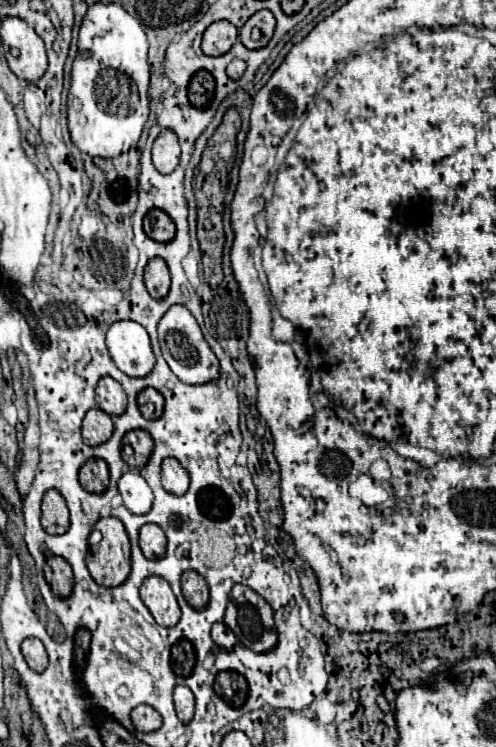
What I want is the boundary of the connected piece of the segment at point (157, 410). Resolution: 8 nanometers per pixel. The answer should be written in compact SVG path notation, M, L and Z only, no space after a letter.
M145 389L139 393L137 397L137 403L139 403L139 409L143 413L145 419L153 421L153 419L159 419L163 415L163 407L165 407L165 399L161 397L159 391L155 389Z

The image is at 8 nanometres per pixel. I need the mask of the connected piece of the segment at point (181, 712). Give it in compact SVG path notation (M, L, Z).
M179 685L173 693L173 699L175 699L175 709L177 709L177 717L183 721L183 723L189 723L193 719L193 713L195 713L195 697L191 693L189 687L183 687Z

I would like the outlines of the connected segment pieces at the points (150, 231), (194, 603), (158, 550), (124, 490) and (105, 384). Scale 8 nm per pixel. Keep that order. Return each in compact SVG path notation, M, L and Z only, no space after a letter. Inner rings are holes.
M159 209L149 211L149 217L145 217L143 229L157 243L169 243L175 237L175 225L173 225L171 217L161 213Z
M185 571L181 577L181 587L187 603L193 609L205 609L209 603L209 587L207 581L195 573L195 571Z
M143 525L139 531L139 545L147 559L161 559L165 557L167 537L157 525Z
M125 473L119 479L119 493L123 497L123 505L135 513L145 515L151 511L153 505L153 491L149 489L147 481L139 473Z
M103 377L97 383L95 395L97 395L95 399L97 399L99 409L109 413L111 417L119 417L127 411L127 395L121 389L121 385L117 381L113 381L111 377Z

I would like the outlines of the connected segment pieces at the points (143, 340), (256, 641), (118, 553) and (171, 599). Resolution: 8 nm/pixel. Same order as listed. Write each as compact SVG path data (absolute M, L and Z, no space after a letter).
M117 321L107 331L107 347L115 365L129 377L147 377L155 367L149 333L135 321Z
M235 585L231 589L231 601L223 623L235 633L237 641L253 653L267 653L277 647L271 605L245 585Z
M115 517L99 519L95 527L103 533L103 539L101 539L99 545L91 547L91 553L87 557L89 573L95 579L95 583L99 583L103 587L119 587L121 583L127 581L127 577L131 573L131 545L129 545L129 535L127 535L123 523L119 519L115 519Z
M155 575L147 577L141 585L141 599L159 625L175 627L179 623L181 609L165 579L155 577Z

